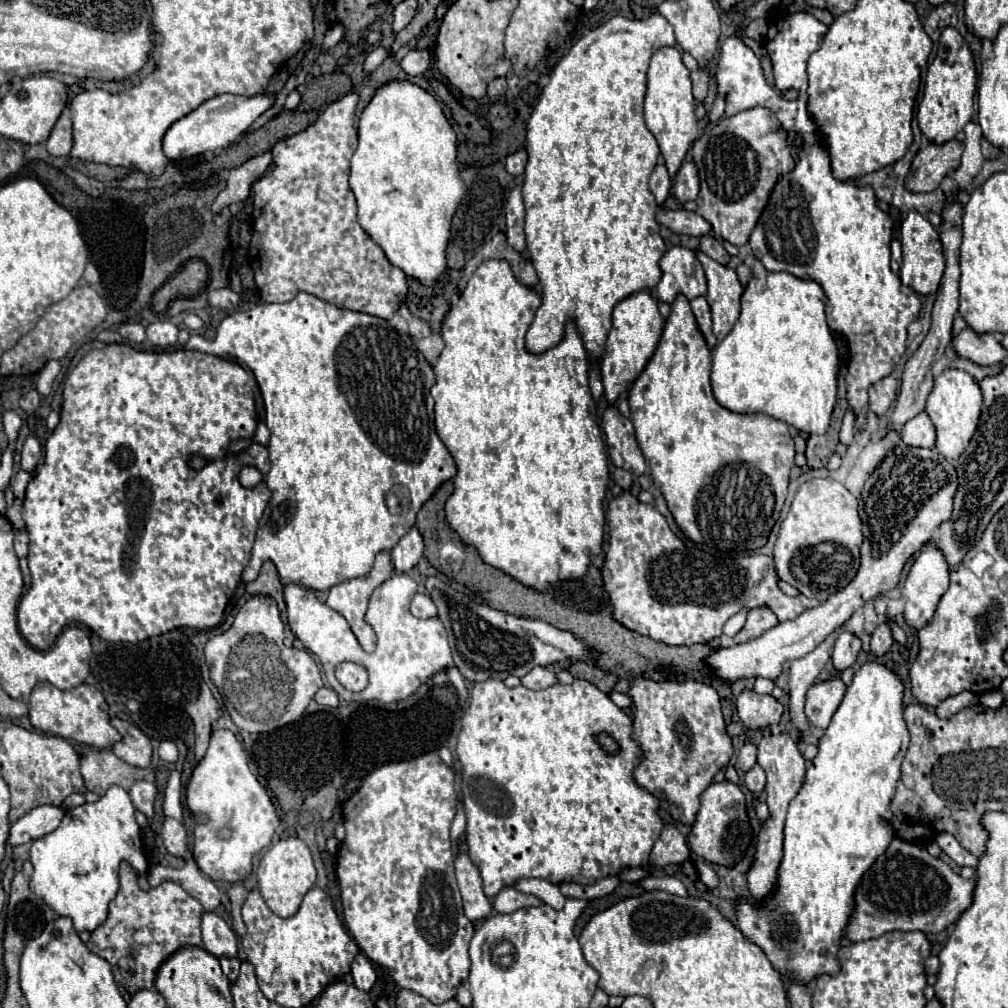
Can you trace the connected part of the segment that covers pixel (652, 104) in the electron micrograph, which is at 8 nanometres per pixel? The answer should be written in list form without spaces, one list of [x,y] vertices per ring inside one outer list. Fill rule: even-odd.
[[[664,47],[652,55],[648,69],[648,91],[644,99],[644,117],[646,127],[656,137],[660,153],[664,155],[670,179],[674,181],[674,175],[678,173],[688,149],[698,139],[698,119],[694,115],[692,81],[676,47]]]

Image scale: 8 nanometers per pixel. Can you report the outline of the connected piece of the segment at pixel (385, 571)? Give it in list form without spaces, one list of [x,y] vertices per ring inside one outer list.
[[[382,551],[382,553],[376,555],[374,567],[372,567],[372,571],[370,571],[368,575],[356,577],[356,579],[352,579],[352,581],[346,581],[346,583],[340,583],[340,585],[334,585],[334,587],[330,589],[330,593],[328,593],[328,599],[326,599],[326,605],[328,605],[330,609],[334,609],[334,611],[338,611],[340,615],[344,615],[344,619],[348,621],[352,633],[356,635],[358,643],[362,645],[362,649],[364,649],[366,653],[372,653],[372,651],[376,649],[376,633],[374,633],[374,629],[364,621],[364,613],[366,613],[366,607],[368,607],[368,599],[370,599],[372,591],[374,591],[380,583],[384,583],[386,579],[392,577],[392,573],[394,573],[394,567],[392,567],[390,553],[388,553],[388,551]]]

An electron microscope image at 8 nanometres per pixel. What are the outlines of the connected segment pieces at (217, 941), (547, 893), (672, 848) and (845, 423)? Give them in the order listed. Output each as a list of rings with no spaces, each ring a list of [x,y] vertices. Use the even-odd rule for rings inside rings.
[[[208,911],[202,915],[204,949],[216,957],[236,957],[238,939],[222,917]]]
[[[528,877],[528,879],[518,879],[514,883],[514,887],[522,893],[532,893],[539,899],[542,899],[545,904],[554,907],[556,910],[560,910],[564,907],[566,897],[560,891],[559,885],[554,885],[546,879],[538,879],[534,877]]]
[[[666,825],[654,843],[654,849],[650,853],[648,869],[656,871],[668,863],[684,863],[690,857],[690,849],[686,845],[686,839],[674,825]]]
[[[848,409],[842,419],[842,429],[840,429],[840,443],[844,443],[844,445],[850,445],[854,439],[854,419],[856,417],[854,417],[852,409]]]

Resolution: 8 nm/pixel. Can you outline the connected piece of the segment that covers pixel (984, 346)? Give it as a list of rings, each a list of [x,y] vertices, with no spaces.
[[[966,327],[958,337],[954,337],[952,345],[962,357],[978,365],[994,365],[1006,357],[1006,349],[1002,349],[1000,335],[996,333],[978,335],[970,327]]]

